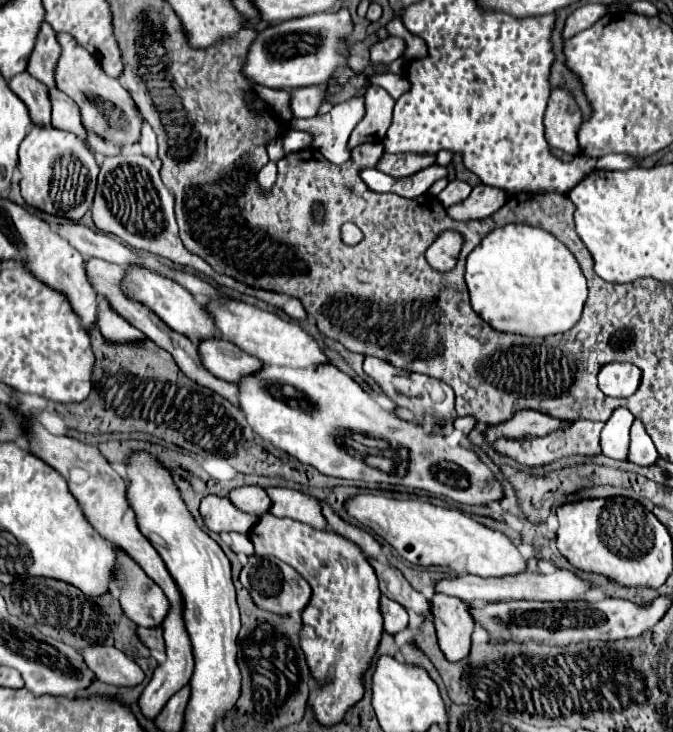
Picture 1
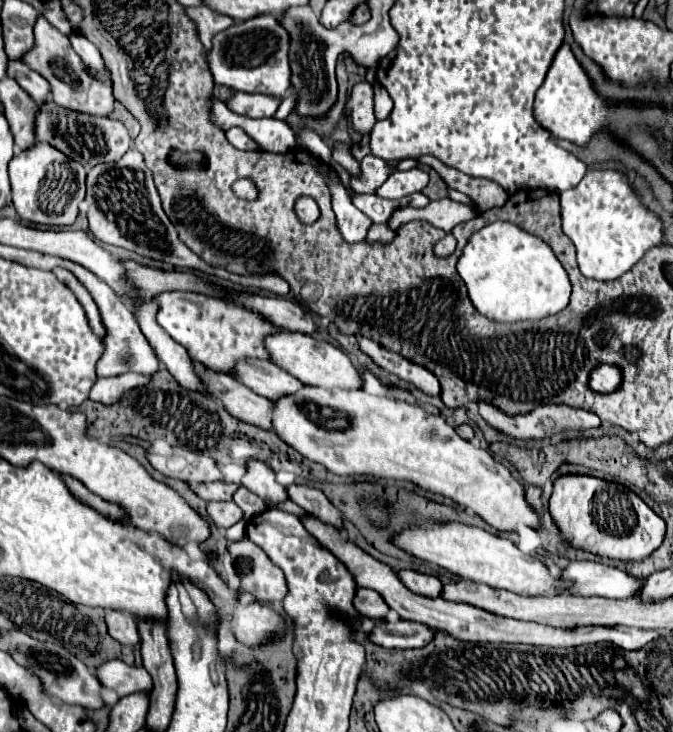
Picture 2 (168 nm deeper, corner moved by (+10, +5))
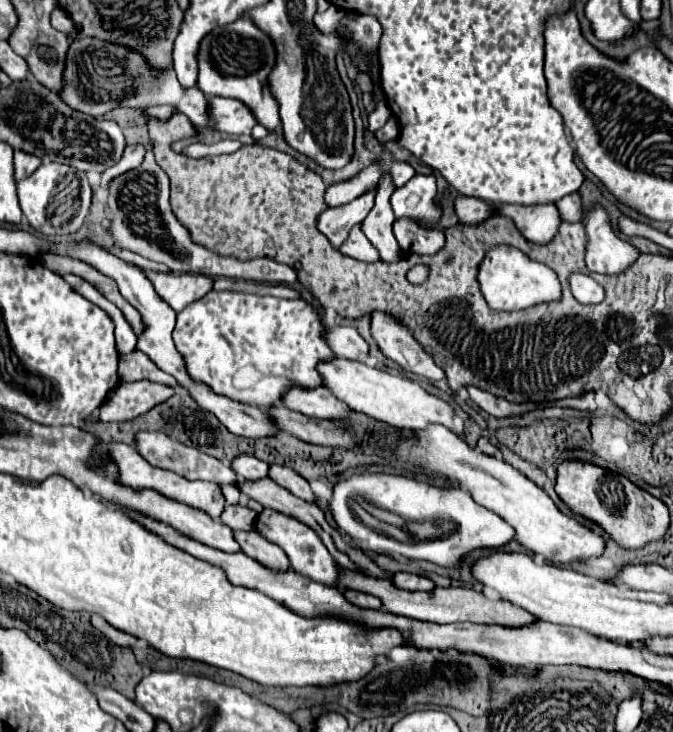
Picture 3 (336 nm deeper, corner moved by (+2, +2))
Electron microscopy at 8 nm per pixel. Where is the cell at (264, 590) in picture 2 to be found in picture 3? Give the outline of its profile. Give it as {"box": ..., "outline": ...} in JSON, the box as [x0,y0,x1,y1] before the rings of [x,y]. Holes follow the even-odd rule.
{"box":[234,531,290,571],"outline":[[[236,531],[234,537],[242,551],[258,563],[268,565],[274,571],[286,571],[290,567],[286,553],[278,545],[272,545],[272,541],[266,541],[266,537],[262,537],[258,531]]]}

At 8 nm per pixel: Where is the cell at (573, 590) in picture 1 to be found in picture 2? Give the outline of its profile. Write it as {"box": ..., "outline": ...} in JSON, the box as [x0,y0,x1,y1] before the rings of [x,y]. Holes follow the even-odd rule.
{"box":[562,562,642,598],"outline":[[[570,562],[568,568],[562,570],[562,578],[566,582],[574,582],[574,590],[570,594],[576,596],[606,596],[606,598],[632,598],[642,582],[634,576],[600,564],[600,562]]]}

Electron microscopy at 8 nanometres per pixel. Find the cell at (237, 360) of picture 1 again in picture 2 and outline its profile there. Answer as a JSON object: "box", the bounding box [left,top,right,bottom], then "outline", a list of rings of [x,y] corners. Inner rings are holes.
{"box":[230,358,302,398],"outline":[[[244,358],[238,362],[238,374],[230,376],[264,398],[278,398],[282,394],[296,392],[302,386],[300,380],[260,358]]]}

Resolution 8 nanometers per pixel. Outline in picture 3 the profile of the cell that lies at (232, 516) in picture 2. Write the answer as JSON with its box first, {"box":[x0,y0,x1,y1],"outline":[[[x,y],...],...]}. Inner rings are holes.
{"box":[222,505,256,531],"outline":[[[230,505],[224,509],[222,523],[226,523],[232,531],[252,531],[256,527],[256,511],[246,505]]]}

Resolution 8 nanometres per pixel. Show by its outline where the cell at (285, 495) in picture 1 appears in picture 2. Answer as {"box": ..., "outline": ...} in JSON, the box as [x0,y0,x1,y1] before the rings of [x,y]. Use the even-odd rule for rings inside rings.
{"box":[242,462,288,506],"outline":[[[248,462],[248,472],[242,478],[242,486],[260,496],[266,502],[266,506],[282,504],[288,500],[286,488],[276,482],[274,472],[262,462]]]}

